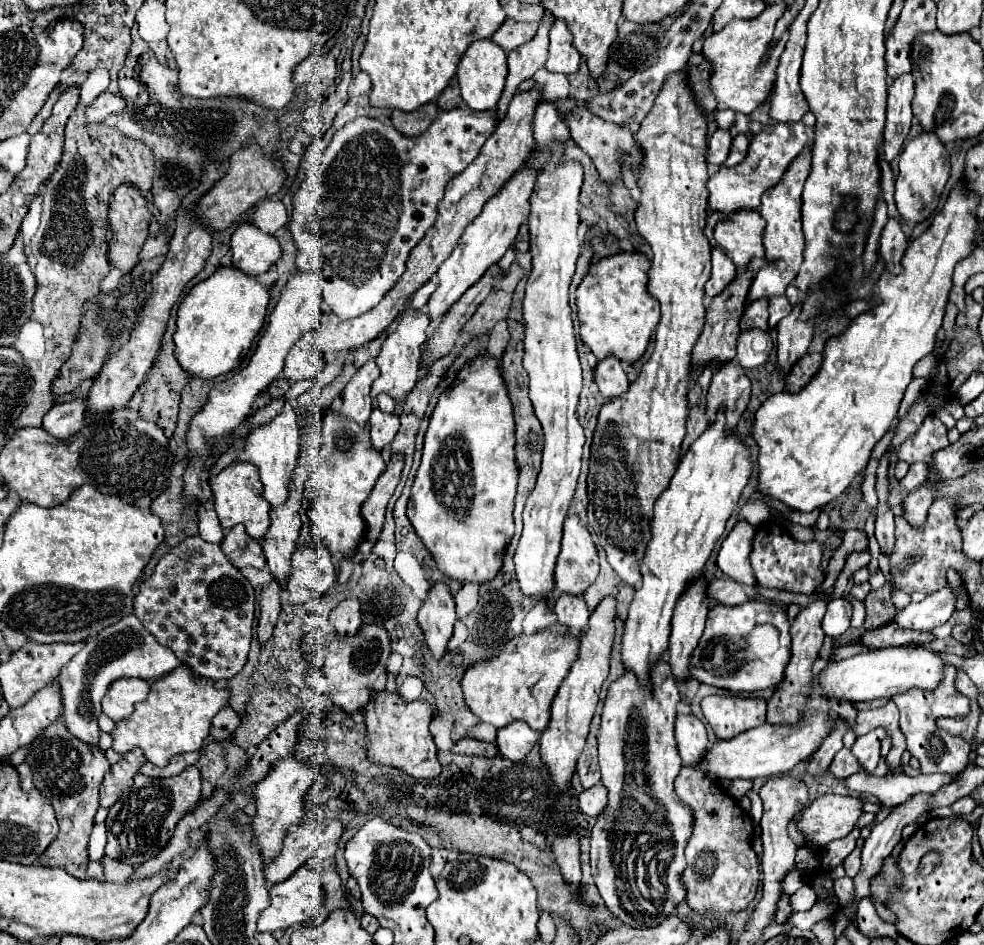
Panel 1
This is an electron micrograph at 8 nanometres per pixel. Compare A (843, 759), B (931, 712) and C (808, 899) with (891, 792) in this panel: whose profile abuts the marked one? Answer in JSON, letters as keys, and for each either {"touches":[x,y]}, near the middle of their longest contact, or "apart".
{"A":{"touches":[852,774]},"B":{"touches":[941,772]},"C":"apart"}

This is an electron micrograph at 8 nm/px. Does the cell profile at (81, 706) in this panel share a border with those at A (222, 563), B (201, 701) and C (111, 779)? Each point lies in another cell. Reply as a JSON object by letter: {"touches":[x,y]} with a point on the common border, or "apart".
{"A":{"touches":[156,639]},"B":{"touches":[168,672]},"C":"apart"}

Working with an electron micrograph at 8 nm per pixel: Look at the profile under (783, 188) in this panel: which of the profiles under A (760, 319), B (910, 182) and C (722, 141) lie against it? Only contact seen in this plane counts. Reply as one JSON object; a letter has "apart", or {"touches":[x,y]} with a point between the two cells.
{"A":{"touches":[757,298]},"B":"apart","C":"apart"}

